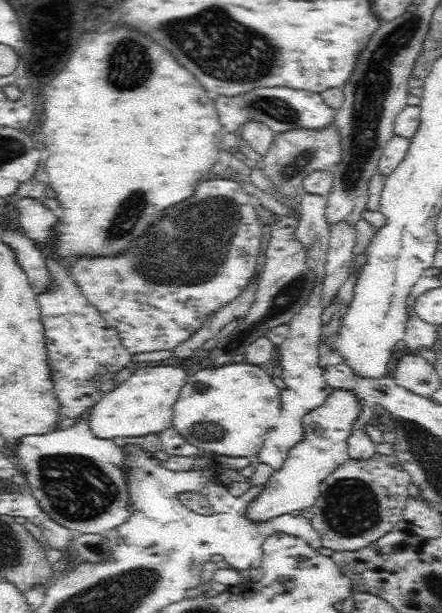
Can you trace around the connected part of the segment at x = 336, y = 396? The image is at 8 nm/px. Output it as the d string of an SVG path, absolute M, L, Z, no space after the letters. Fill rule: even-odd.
M336 389L328 396L322 406L303 416L301 423L305 432L304 440L289 450L282 468L272 474L266 483L266 488L255 497L252 505L248 508L249 516L251 518L270 518L270 516L276 516L276 514L301 513L307 510L319 495L318 483L339 464L349 459L346 456L345 440L360 414L360 408L362 408L362 405L358 404L358 398L354 394Z

